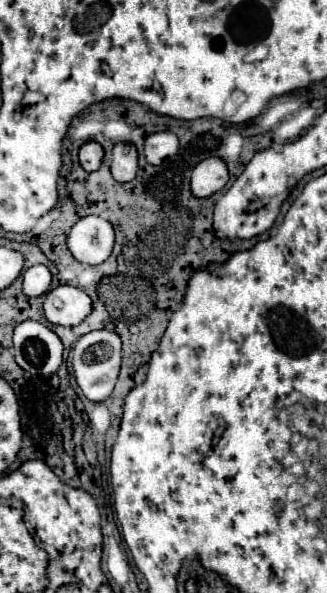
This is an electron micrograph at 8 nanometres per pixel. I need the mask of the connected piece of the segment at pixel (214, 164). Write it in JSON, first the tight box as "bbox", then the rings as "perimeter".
{"bbox":[192,158,228,198],"perimeter":[[[206,158],[192,172],[192,194],[196,198],[208,198],[214,192],[222,190],[228,182],[228,168],[222,158]]]}

